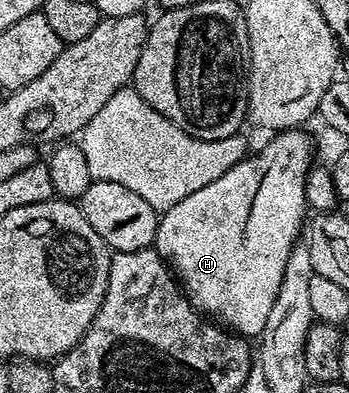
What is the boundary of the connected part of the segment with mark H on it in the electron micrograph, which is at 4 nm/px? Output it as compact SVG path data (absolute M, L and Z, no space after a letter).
M305 129L276 132L262 145L258 155L246 154L223 177L211 181L211 185L203 185L203 189L195 189L191 197L183 197L179 205L160 216L157 225L155 250L171 265L190 303L214 320L226 319L228 326L242 337L260 336L263 325L267 325L271 305L275 305L279 293L279 281L283 281L283 269L287 269L287 257L291 257L297 246L307 219L305 179L314 162L313 139L307 132Z

